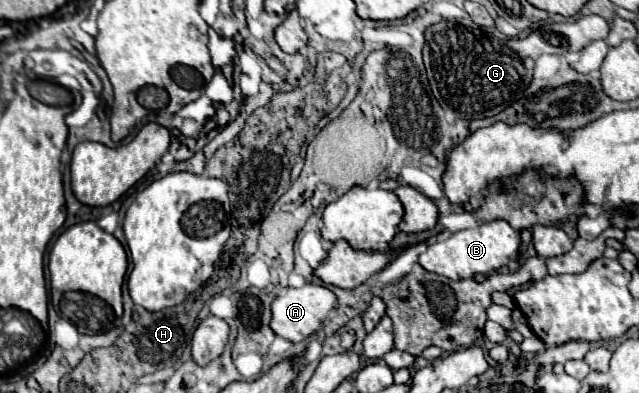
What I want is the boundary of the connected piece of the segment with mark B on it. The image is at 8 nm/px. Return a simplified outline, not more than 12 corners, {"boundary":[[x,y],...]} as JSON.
{"boundary":[[496,219],[452,233],[420,255],[450,279],[518,257],[520,233]]}

